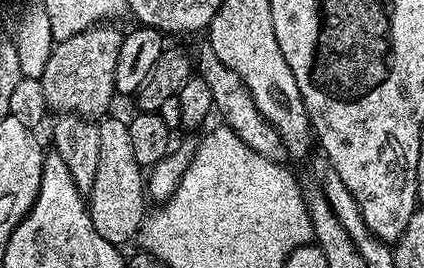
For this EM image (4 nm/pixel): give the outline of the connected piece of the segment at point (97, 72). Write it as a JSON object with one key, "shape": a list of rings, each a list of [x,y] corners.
{"shape":[[[99,25],[55,43],[40,80],[42,99],[54,113],[98,121],[109,112],[110,102],[116,99],[116,57],[120,57],[122,36],[114,25]]]}

